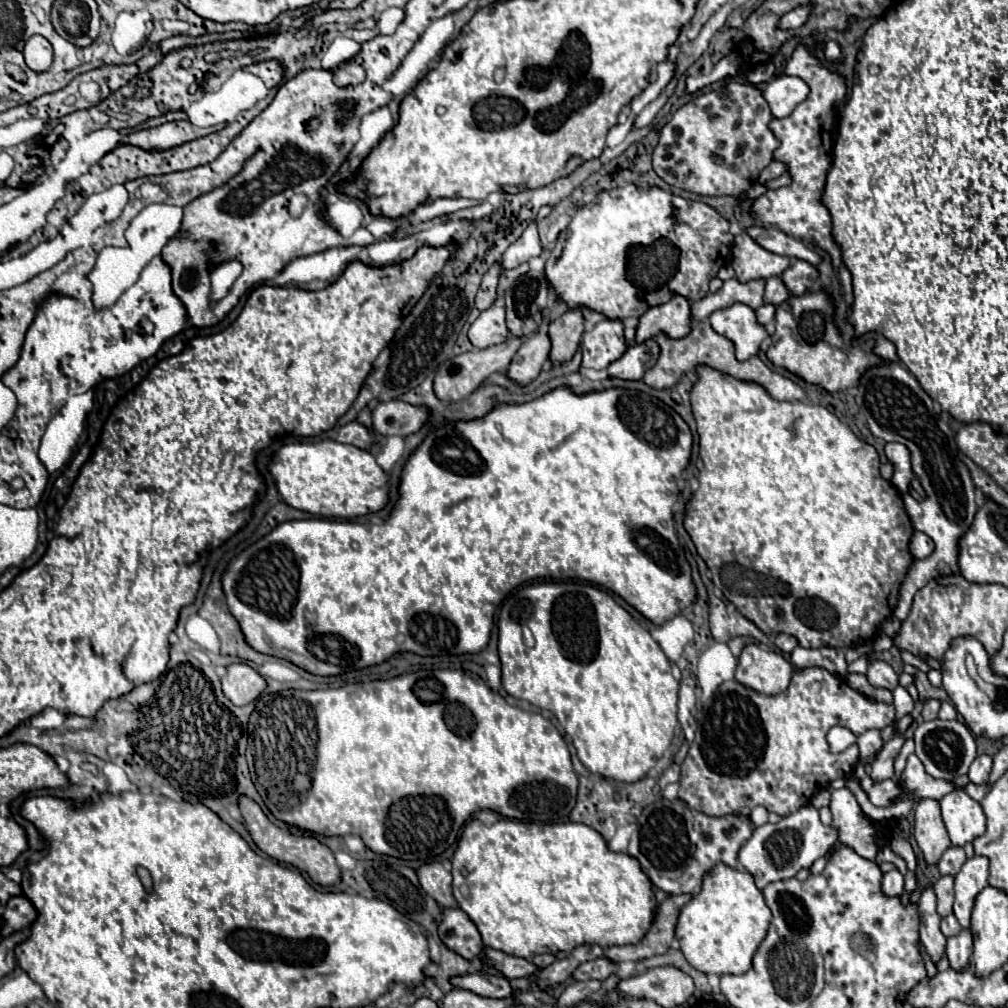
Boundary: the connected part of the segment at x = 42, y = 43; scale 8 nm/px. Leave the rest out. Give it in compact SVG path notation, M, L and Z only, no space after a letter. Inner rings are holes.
M33 35L33 37L25 43L23 55L25 55L25 63L27 63L33 71L41 73L41 71L47 71L47 69L51 67L53 47L51 47L51 43L49 43L45 37Z

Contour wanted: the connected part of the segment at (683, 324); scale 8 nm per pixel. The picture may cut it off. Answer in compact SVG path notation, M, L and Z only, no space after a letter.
M673 295L667 303L651 307L637 327L637 343L655 337L659 331L673 339L681 339L691 331L691 303L683 295Z

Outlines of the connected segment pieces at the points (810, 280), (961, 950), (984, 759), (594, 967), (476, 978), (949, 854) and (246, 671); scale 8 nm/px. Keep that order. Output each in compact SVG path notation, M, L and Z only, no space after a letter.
M795 261L781 275L781 279L785 281L785 285L791 291L791 295L803 295L819 279L819 271L817 271L817 267L813 267L807 261Z
M963 929L959 935L947 939L947 951L945 955L949 957L949 963L953 969L965 969L971 961L973 955L973 935L969 929Z
M983 753L979 755L973 763L971 763L971 769L969 769L969 779L977 785L983 785L987 783L989 779L989 773L991 773L991 767L993 767L993 757Z
M599 957L595 961L587 961L583 965L579 965L573 971L573 979L575 981L589 981L589 979L607 979L611 973L617 971L617 965L613 961L607 961L605 957Z
M475 971L475 973L451 977L449 983L453 987L469 989L469 991L483 995L483 997L503 999L503 997L511 995L511 985L505 977L497 977L497 975L491 975L491 973L485 973L485 971Z
M949 847L943 855L941 855L941 859L939 859L939 871L941 871L941 875L957 875L959 873L959 869L961 869L961 865L965 863L965 851L961 849L961 847Z
M231 663L221 683L225 697L233 705L247 705L265 689L265 679L247 663Z

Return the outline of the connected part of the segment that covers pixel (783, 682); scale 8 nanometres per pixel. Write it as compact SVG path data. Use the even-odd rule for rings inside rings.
M745 645L739 655L735 679L759 693L777 695L791 683L793 667L781 651L769 651L759 645Z

